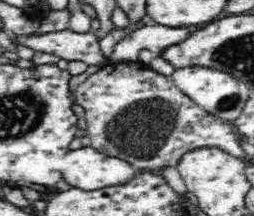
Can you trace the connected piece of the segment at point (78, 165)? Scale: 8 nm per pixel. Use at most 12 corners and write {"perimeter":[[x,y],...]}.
{"perimeter":[[91,146],[70,150],[62,178],[81,190],[125,184],[136,168]]}

